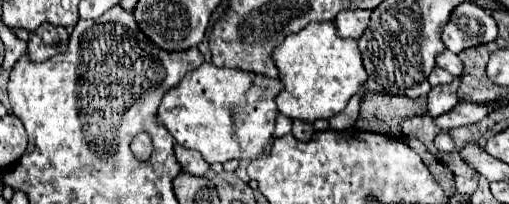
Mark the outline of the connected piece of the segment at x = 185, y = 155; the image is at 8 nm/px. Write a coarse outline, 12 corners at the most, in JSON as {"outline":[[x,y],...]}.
{"outline":[[175,146],[175,156],[185,172],[205,176],[209,164],[195,150]]}

